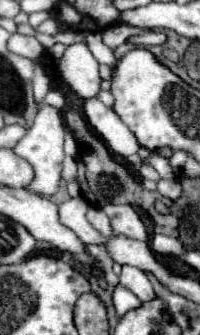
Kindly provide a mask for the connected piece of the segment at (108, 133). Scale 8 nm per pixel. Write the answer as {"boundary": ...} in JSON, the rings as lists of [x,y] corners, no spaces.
{"boundary":[[[98,98],[84,100],[84,116],[90,126],[108,142],[108,146],[120,156],[138,154],[140,144],[130,128],[116,116],[114,110],[106,108]]]}

